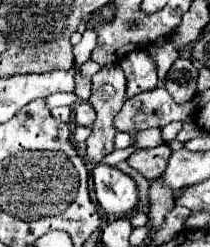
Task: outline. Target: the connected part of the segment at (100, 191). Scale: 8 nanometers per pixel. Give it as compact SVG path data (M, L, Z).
M100 163L92 169L92 179L96 189L96 199L104 215L120 217L134 209L138 199L136 183L118 167L108 167Z

